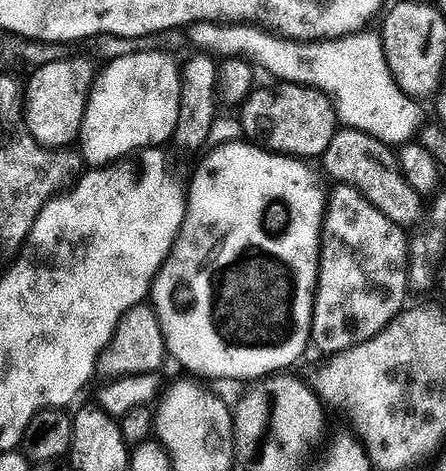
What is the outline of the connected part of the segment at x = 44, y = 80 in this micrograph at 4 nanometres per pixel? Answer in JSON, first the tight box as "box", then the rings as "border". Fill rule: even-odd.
{"box":[26,55,98,147],"border":[[[76,55],[69,61],[50,63],[37,68],[34,74],[36,78],[33,79],[32,85],[30,81],[31,93],[26,101],[26,119],[34,126],[36,139],[49,147],[75,146],[80,141],[90,94],[98,81],[98,69],[86,58]]]}

